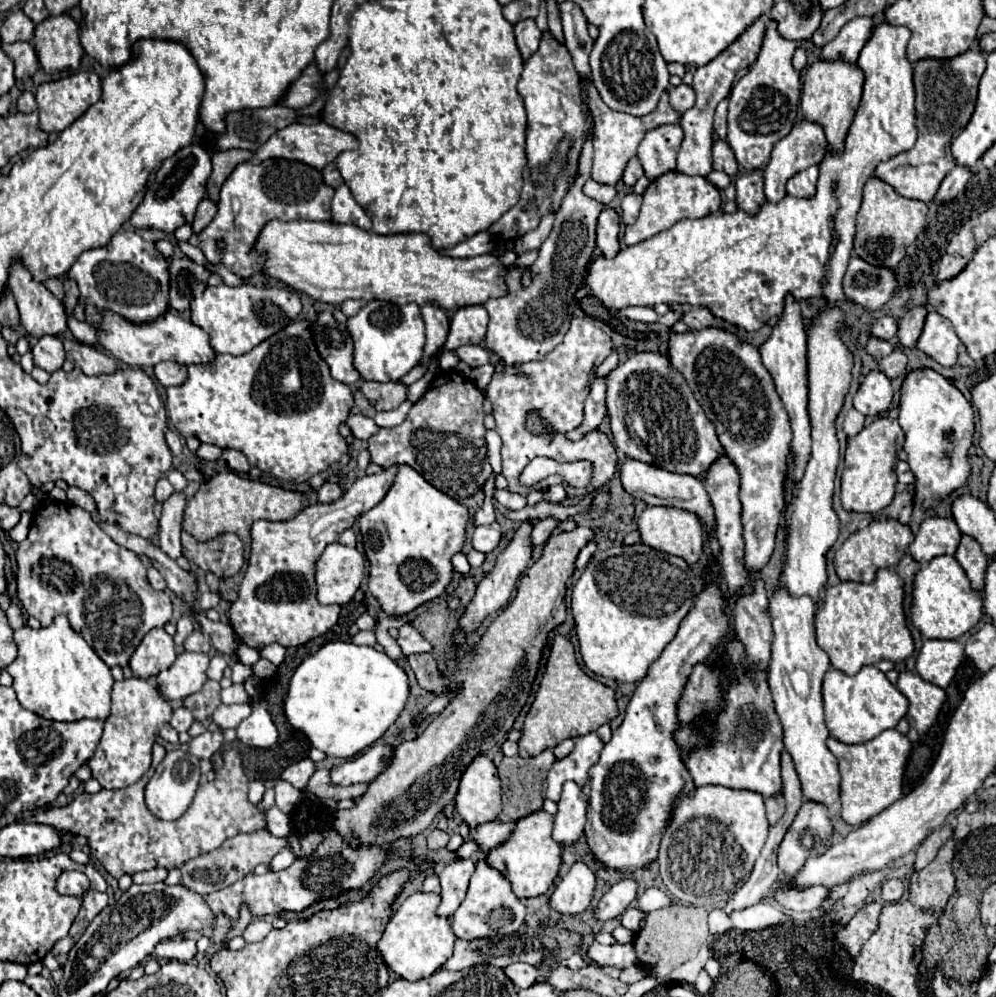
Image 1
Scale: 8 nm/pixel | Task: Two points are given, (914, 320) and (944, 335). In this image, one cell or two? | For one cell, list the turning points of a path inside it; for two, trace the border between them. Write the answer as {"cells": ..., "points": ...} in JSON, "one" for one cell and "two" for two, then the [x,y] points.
{"cells":"two","points":[[916,346],[916,343],[920,338],[922,329],[924,328],[924,321],[927,315],[927,306]]}

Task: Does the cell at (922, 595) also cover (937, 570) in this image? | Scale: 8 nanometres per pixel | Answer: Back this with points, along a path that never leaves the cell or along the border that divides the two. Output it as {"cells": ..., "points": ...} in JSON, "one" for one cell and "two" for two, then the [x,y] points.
{"cells":"one","points":[[927,581]]}

